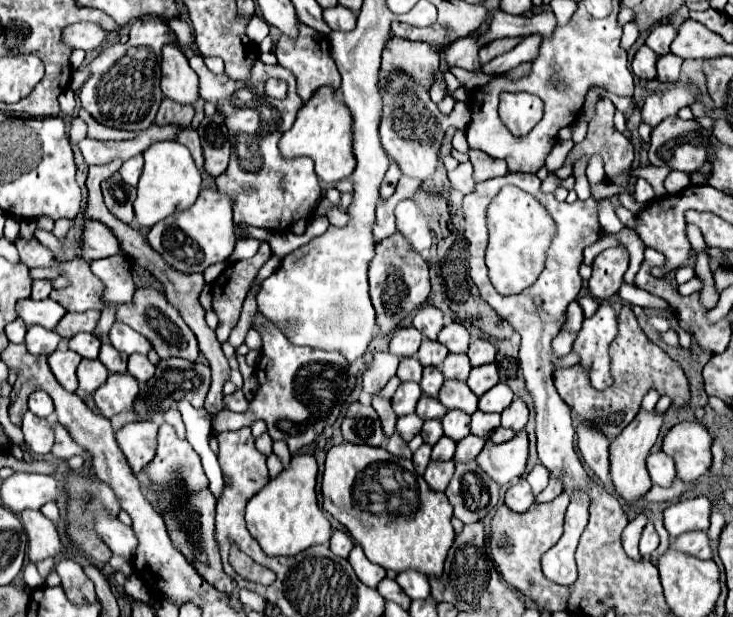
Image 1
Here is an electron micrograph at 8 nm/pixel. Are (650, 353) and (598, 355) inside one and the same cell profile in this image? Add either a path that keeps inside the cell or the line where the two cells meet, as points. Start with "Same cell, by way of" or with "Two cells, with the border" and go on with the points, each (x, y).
Two cells, with the border (613, 382), (610, 374), (609, 347), (611, 346), (611, 343), (614, 341), (614, 338), (616, 338), (616, 336), (618, 335), (618, 327)

